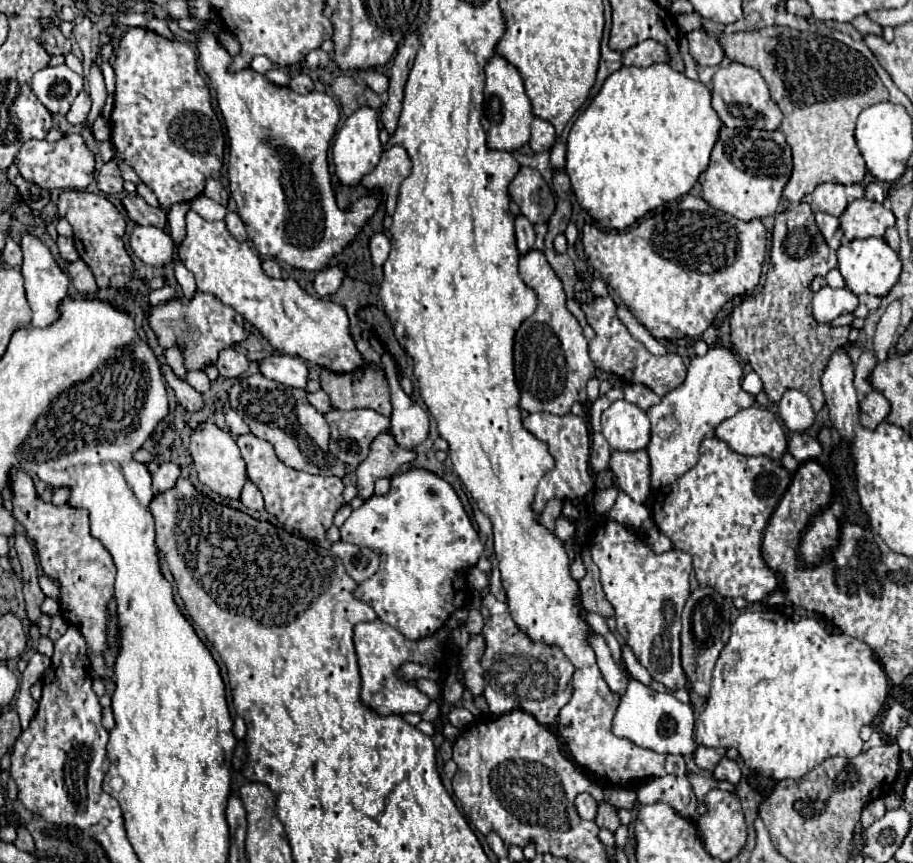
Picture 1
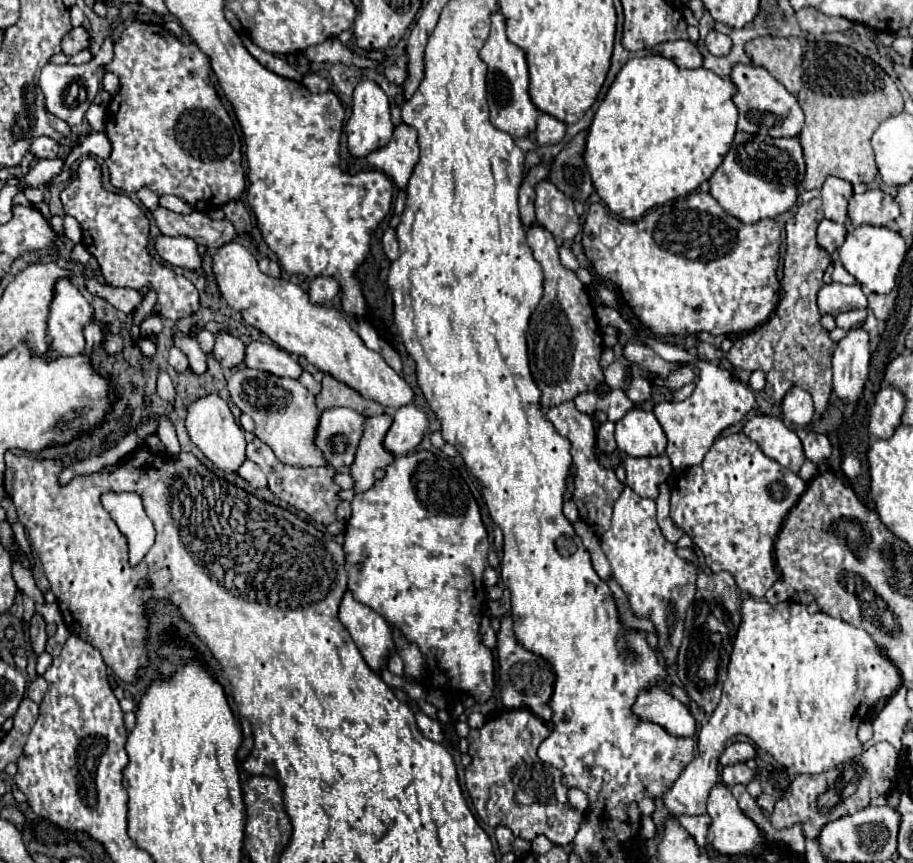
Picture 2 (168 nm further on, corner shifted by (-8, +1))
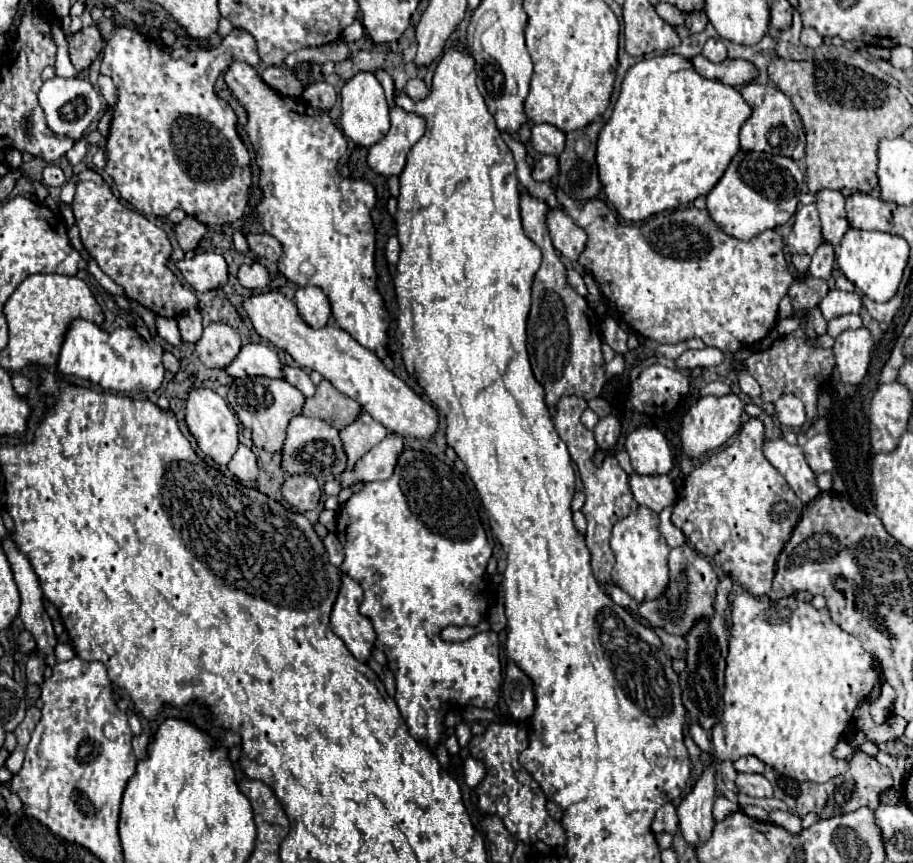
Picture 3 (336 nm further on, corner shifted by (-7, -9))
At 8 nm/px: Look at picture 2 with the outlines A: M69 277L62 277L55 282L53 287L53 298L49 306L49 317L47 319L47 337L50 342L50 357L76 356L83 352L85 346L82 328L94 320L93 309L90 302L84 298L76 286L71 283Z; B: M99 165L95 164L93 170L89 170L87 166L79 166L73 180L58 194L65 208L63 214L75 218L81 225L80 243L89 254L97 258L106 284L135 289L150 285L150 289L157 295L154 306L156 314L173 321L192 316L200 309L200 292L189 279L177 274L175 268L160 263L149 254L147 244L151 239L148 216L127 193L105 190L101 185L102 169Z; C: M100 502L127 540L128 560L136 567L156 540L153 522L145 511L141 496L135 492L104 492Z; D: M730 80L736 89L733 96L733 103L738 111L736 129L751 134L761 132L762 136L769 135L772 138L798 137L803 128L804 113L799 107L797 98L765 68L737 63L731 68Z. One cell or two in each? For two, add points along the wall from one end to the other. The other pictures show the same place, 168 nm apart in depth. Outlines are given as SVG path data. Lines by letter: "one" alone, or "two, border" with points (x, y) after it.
A: one
B: one
C: one
D: one

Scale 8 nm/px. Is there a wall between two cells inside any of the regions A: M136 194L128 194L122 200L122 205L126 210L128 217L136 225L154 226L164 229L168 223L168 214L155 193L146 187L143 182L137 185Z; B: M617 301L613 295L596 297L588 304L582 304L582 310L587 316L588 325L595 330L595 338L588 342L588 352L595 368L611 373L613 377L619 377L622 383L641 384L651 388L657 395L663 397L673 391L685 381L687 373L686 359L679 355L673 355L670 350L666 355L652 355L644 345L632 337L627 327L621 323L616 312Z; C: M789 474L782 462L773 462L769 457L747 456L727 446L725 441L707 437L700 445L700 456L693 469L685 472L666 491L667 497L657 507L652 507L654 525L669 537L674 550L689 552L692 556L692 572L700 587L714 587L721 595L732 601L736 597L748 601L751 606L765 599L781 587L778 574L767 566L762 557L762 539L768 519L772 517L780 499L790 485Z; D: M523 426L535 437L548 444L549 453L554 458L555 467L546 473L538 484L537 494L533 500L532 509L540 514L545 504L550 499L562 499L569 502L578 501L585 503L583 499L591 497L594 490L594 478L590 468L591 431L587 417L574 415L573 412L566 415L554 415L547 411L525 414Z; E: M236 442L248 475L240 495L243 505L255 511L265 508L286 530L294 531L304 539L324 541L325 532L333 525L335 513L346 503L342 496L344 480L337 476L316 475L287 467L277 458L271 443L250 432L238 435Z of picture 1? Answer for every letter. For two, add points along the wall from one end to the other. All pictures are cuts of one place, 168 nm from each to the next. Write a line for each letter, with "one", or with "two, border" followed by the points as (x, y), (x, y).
A: two, border (136, 194), (152, 206), (162, 209)
B: one
C: one
D: one
E: two, border (247, 478), (252, 481), (262, 495), (264, 507)

